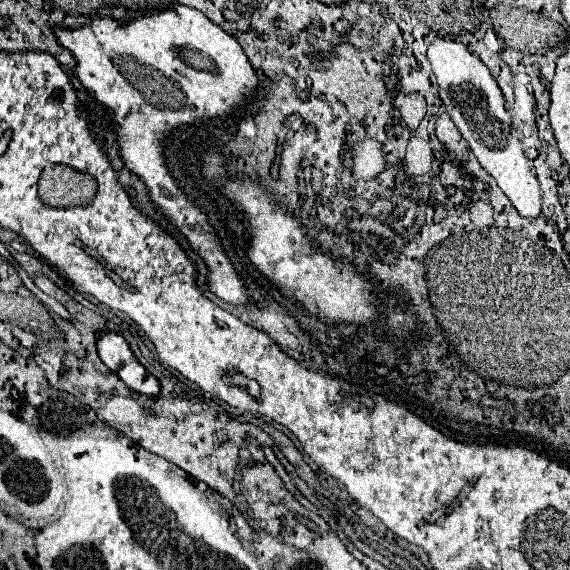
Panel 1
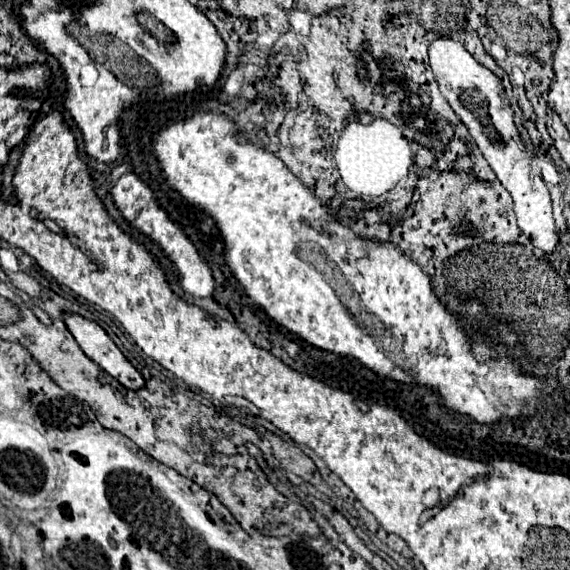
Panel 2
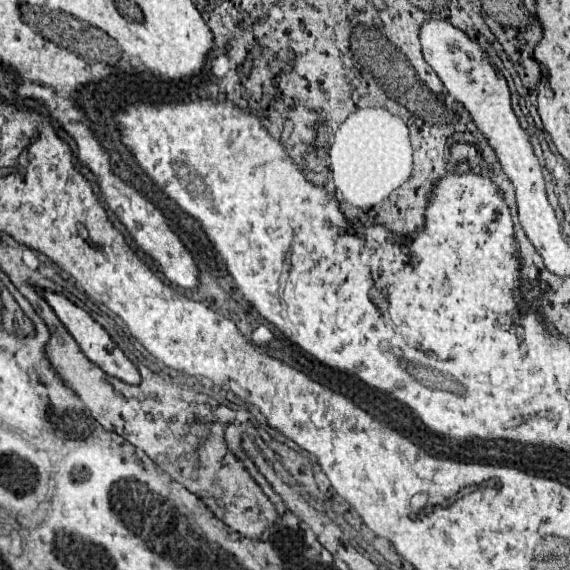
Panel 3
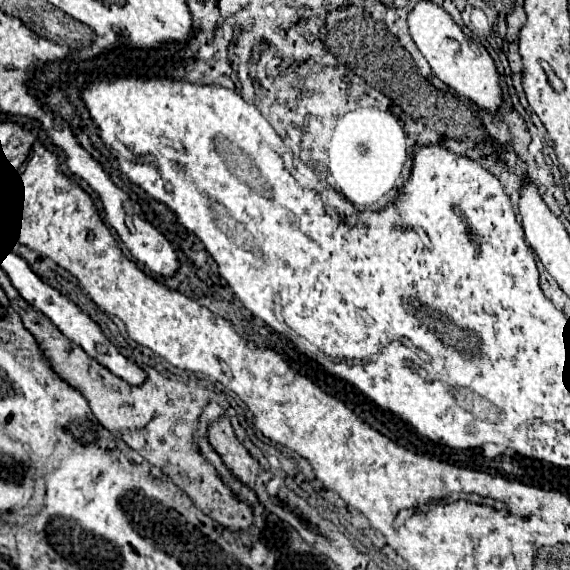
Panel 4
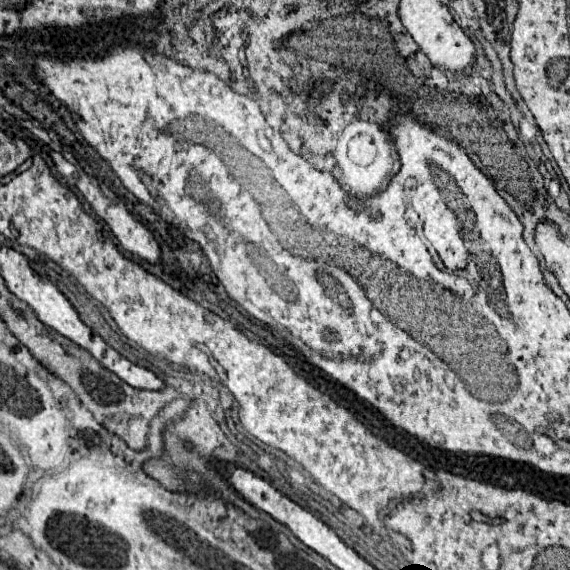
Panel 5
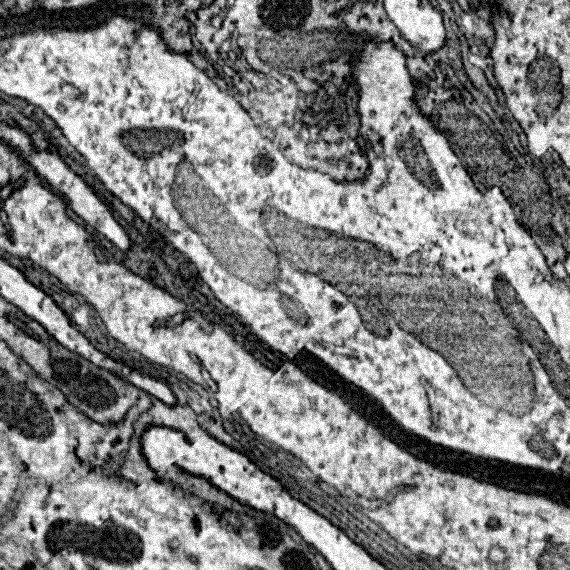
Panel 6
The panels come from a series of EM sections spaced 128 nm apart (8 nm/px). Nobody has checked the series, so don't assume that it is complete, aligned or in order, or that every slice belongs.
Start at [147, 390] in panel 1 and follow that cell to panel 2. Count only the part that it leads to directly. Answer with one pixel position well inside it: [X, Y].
[94, 341]

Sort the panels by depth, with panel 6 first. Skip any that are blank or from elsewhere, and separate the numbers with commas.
6, 5, 4, 3, 2, 1

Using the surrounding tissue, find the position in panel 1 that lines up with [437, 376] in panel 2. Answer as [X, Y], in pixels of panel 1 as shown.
[437, 374]

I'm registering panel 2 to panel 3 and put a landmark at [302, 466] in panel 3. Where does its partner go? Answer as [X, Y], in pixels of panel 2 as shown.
[305, 465]

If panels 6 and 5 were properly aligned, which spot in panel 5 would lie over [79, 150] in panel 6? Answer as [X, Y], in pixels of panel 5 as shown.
[87, 144]

